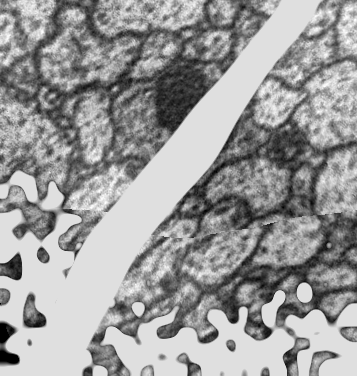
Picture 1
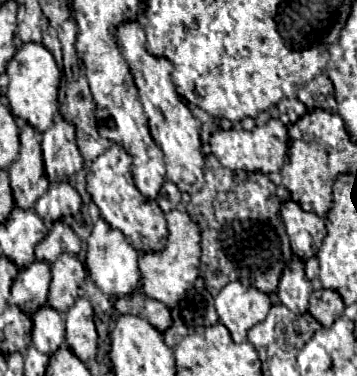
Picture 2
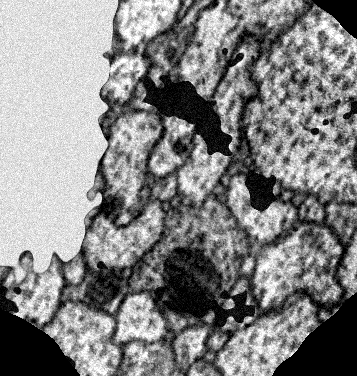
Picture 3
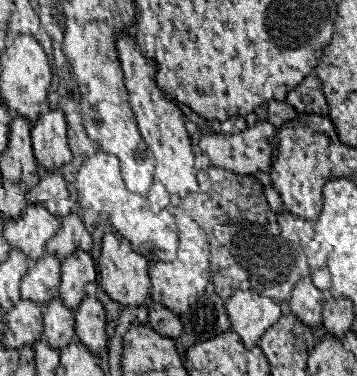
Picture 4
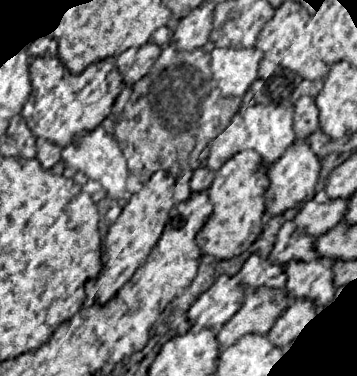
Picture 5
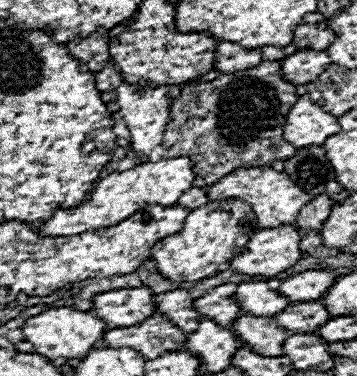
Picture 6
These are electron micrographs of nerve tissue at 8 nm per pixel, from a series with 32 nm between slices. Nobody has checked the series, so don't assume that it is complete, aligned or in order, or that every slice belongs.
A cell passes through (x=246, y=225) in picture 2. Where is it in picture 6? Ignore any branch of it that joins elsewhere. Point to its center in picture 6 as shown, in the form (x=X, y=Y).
(x=237, y=120)

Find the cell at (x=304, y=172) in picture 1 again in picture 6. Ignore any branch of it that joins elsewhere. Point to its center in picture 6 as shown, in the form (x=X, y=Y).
(x=312, y=216)

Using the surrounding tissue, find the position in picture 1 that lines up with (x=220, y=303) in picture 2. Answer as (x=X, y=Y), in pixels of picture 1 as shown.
(x=276, y=123)

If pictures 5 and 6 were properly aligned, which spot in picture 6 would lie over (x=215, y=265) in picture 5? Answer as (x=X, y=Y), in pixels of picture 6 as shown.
(x=150, y=275)

